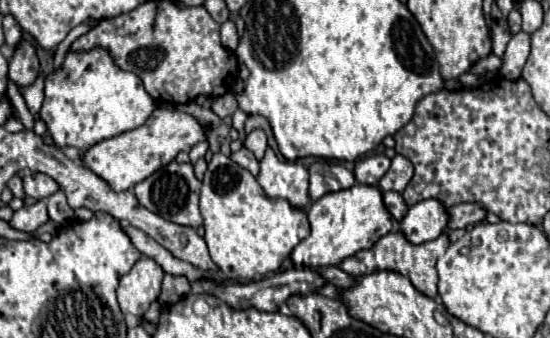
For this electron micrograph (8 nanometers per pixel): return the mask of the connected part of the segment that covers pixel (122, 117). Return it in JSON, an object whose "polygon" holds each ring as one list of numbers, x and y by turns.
{"polygon":[[95,48,83,54,69,52,59,70,45,80,45,100,39,110,55,146,89,150,101,140,119,136,147,122,157,102,145,92,141,80,113,64,107,50]]}

